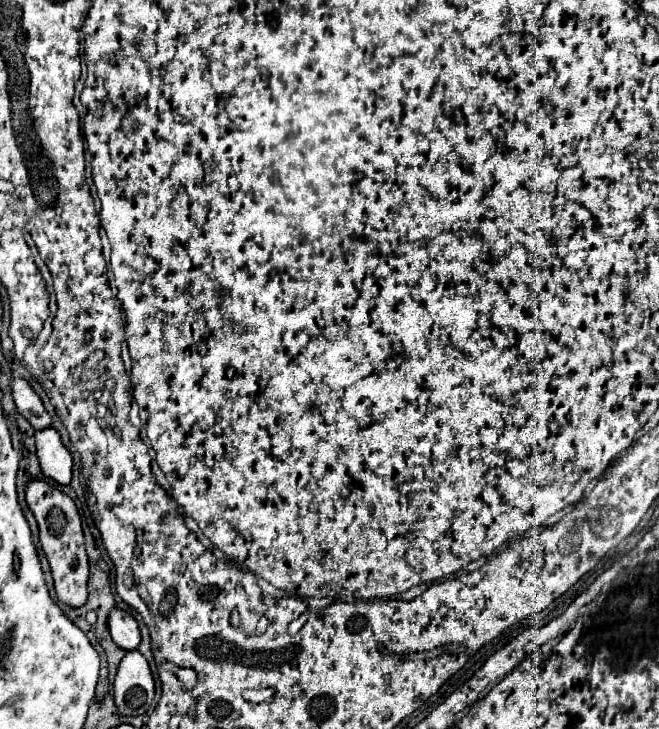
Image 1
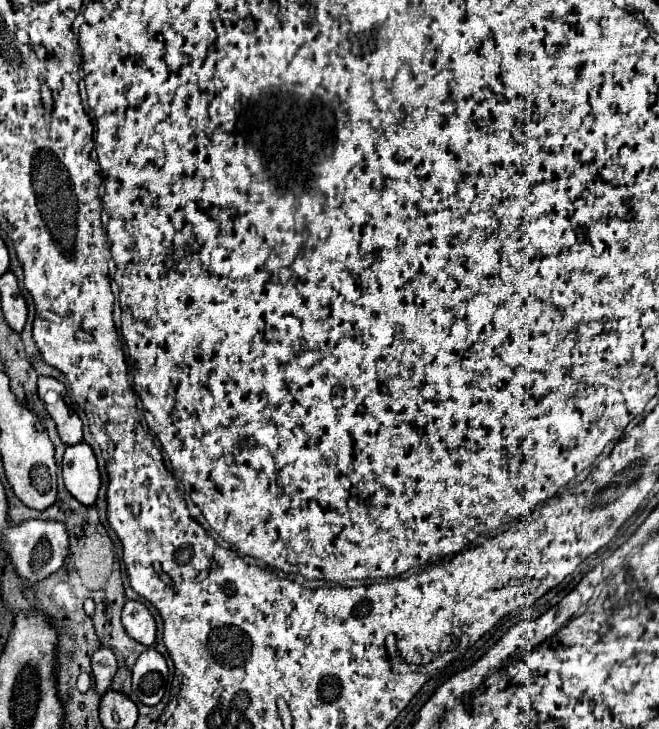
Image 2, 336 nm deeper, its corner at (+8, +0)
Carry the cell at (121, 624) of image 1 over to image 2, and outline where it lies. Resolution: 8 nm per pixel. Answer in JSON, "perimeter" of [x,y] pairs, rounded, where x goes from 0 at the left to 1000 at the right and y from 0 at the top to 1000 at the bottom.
{"perimeter":[[[196,823],[187,834],[187,859],[193,870],[211,883],[229,886],[235,881],[235,872],[238,872],[235,848],[220,829]]]}

